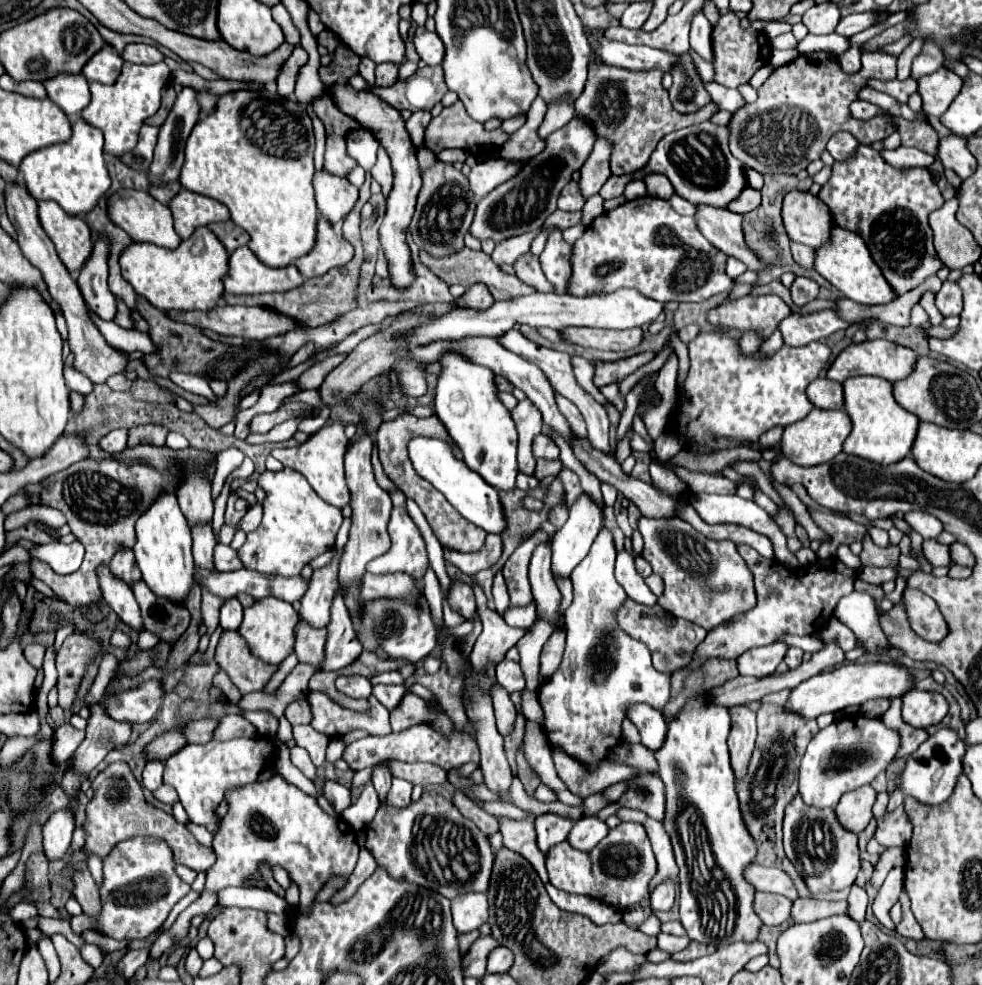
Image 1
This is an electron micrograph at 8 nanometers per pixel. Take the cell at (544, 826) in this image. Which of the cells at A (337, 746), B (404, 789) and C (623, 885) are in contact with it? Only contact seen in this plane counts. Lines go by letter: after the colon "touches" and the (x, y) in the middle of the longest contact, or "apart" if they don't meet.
A: apart
B: apart
C: touches (555, 844)

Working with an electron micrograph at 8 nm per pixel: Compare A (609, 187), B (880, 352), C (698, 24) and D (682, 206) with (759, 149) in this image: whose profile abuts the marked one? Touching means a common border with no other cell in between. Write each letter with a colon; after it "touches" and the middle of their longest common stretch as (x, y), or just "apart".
A: touches (730, 149)
B: apart
C: apart
D: apart

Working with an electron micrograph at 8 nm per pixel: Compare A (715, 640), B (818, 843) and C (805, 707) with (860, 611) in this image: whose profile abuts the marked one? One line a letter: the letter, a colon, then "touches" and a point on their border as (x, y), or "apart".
A: touches (840, 598)
B: apart
C: touches (875, 658)

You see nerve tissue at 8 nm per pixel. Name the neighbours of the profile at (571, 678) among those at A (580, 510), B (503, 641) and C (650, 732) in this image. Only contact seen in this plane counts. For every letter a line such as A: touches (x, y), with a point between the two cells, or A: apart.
A: touches (585, 555)
B: apart
C: touches (637, 704)

